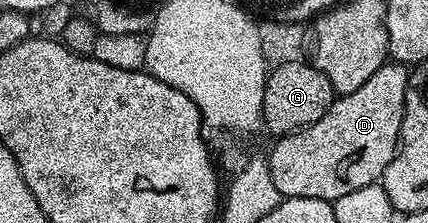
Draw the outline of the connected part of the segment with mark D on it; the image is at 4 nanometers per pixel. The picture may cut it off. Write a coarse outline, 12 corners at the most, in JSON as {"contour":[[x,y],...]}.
{"contour":[[387,61],[268,153],[283,198],[333,204],[398,149],[410,70]]}

